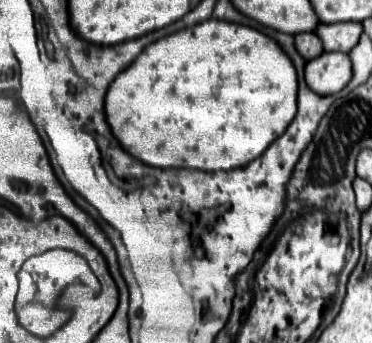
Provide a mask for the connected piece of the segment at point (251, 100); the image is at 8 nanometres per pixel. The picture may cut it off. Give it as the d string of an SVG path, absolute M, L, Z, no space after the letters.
M208 19L202 21L198 25L186 27L178 33L166 35L162 39L158 39L156 43L148 45L136 59L134 63L124 69L122 73L116 75L116 79L112 81L108 95L106 95L106 119L112 127L114 137L120 141L120 145L124 147L124 151L128 151L132 157L140 159L146 165L152 167L188 167L188 169L200 169L200 171L230 171L236 167L244 167L250 161L254 161L258 155L264 153L266 147L272 145L272 141L276 141L286 127L290 125L290 121L296 115L296 93L298 93L298 75L296 69L290 61L290 57L284 53L284 49L268 35L240 25L240 23L230 23L230 21L220 21L220 19Z

